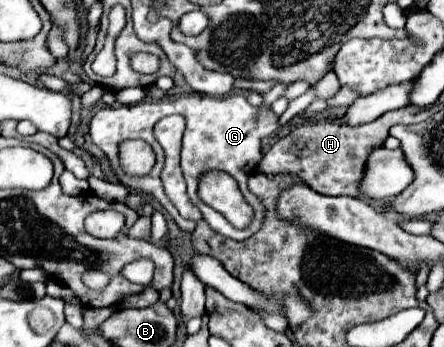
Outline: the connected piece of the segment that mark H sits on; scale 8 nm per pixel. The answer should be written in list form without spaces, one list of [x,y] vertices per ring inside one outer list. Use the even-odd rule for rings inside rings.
[[[391,112],[363,126],[347,126],[347,124],[333,124],[333,122],[303,124],[295,128],[289,136],[275,142],[271,150],[263,154],[257,170],[263,174],[291,172],[301,176],[303,182],[319,194],[359,198],[361,196],[359,184],[363,180],[367,156],[371,154],[371,150],[383,146],[391,126],[393,126]]]

